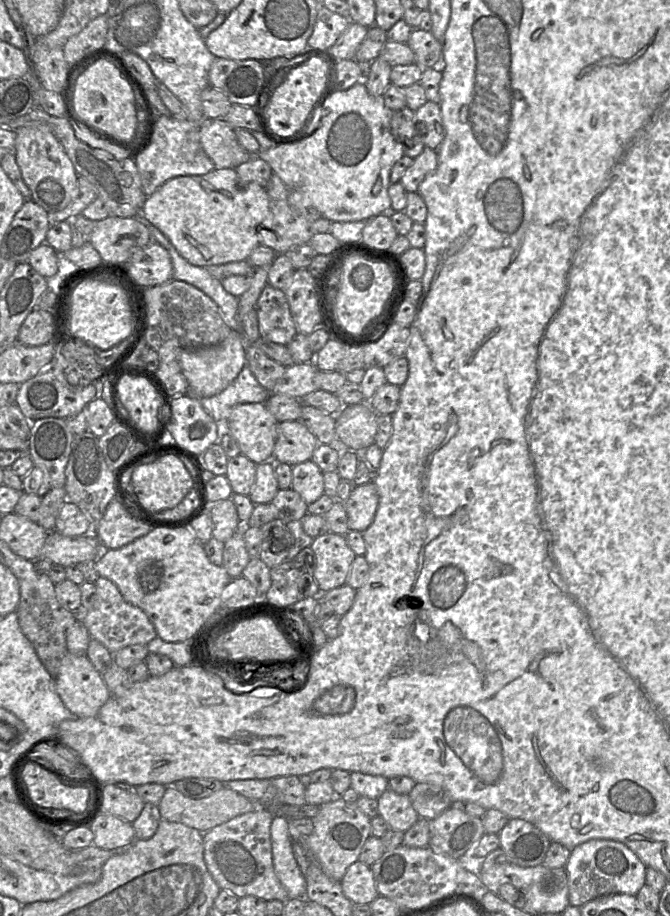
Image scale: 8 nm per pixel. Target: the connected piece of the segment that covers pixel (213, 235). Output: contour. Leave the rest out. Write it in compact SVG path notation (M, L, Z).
M233 168L214 169L204 175L178 176L148 196L140 218L158 228L178 253L190 264L211 267L245 261L260 245L259 227L268 219L270 201L266 188L256 182L243 182Z

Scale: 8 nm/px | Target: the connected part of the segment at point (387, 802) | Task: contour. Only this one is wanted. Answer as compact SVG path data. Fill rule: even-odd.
M387 789L377 799L378 813L392 830L406 832L419 820L408 794L398 794Z

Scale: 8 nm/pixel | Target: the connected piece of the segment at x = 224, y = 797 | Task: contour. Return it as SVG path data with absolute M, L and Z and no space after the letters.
M223 787L210 796L201 799L191 799L174 788L166 788L157 806L162 819L170 822L182 823L200 832L208 832L212 828L239 815L255 811L259 808L267 808L251 801L228 787Z

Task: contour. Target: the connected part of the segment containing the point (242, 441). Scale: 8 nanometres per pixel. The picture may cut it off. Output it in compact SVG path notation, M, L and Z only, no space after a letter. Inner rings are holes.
M265 403L234 406L223 424L236 440L240 452L256 464L272 460L278 421Z

